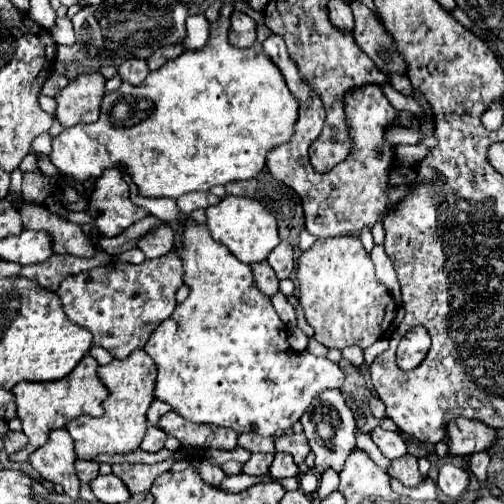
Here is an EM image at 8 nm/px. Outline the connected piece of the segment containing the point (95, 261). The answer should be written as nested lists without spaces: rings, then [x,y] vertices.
[[[98,249],[96,257],[92,257],[88,261],[78,259],[78,257],[50,257],[48,261],[44,261],[40,265],[26,265],[26,267],[22,267],[22,275],[28,277],[28,279],[38,281],[40,285],[44,285],[50,291],[58,291],[60,283],[66,277],[72,277],[80,271],[104,265],[108,261],[112,261],[112,257]]]

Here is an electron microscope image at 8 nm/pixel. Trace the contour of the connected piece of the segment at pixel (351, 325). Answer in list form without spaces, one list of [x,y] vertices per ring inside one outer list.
[[[358,237],[316,239],[316,243],[298,257],[298,283],[298,299],[304,309],[304,317],[314,329],[316,341],[326,345],[328,349],[344,349],[350,345],[366,349],[390,329],[396,317],[396,303],[388,289],[376,281],[374,263],[364,251]]]

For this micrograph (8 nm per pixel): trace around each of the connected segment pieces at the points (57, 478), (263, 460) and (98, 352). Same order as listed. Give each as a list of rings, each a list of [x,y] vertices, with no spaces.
[[[56,429],[50,433],[46,445],[36,449],[28,463],[50,483],[62,485],[64,493],[72,499],[78,499],[80,493],[80,479],[74,471],[74,439],[68,435],[66,429]]]
[[[254,453],[244,465],[242,465],[242,473],[246,475],[256,475],[256,477],[262,477],[262,475],[268,475],[268,469],[272,465],[274,457],[268,457],[264,453]]]
[[[92,345],[90,355],[98,361],[98,365],[106,365],[106,363],[110,363],[110,361],[114,359],[114,357],[112,357],[104,347],[100,347],[100,345]]]

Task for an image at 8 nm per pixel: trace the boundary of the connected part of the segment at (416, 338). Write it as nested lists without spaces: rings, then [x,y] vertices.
[[[418,325],[414,329],[410,329],[404,339],[398,345],[396,351],[396,363],[402,371],[412,371],[416,369],[416,365],[420,365],[420,361],[424,361],[424,357],[428,355],[430,349],[430,335],[428,329]]]

